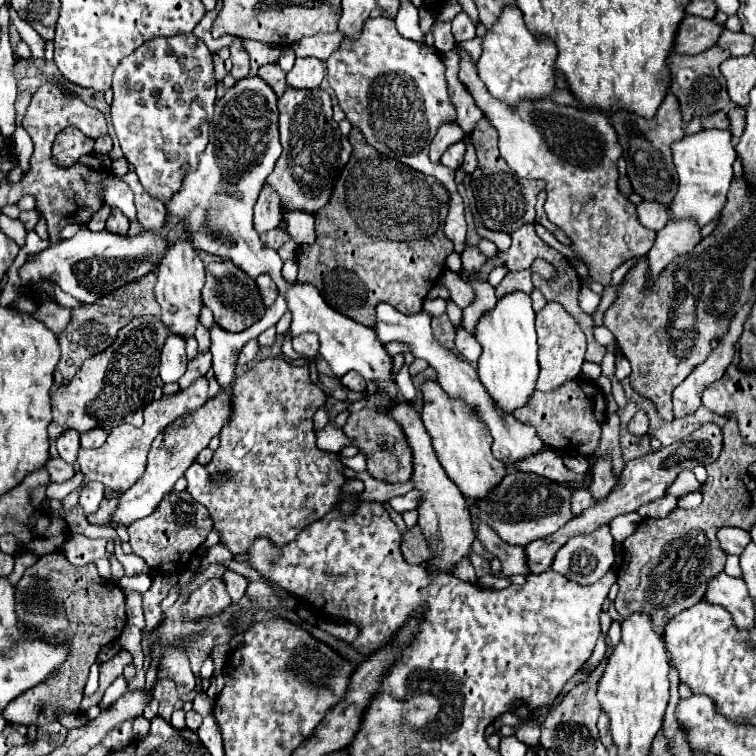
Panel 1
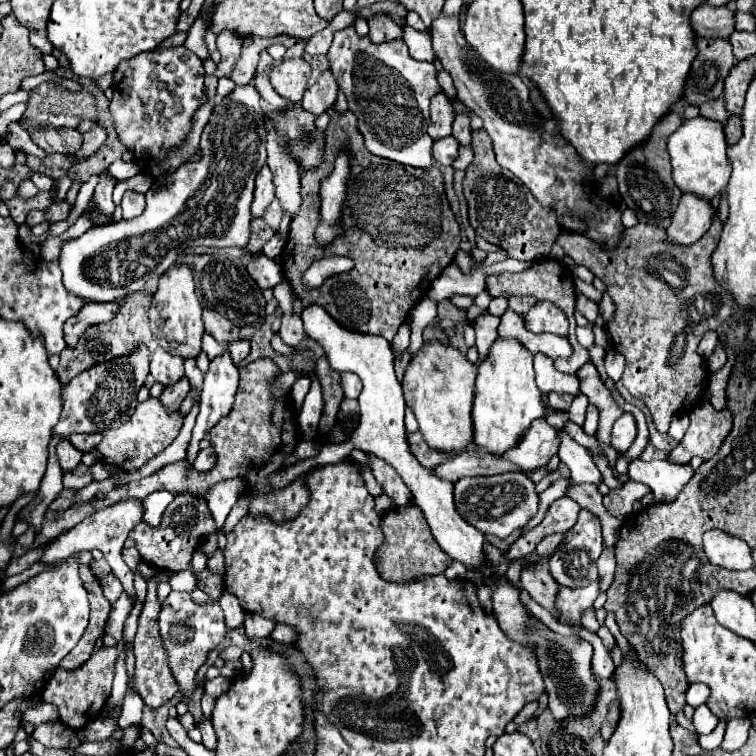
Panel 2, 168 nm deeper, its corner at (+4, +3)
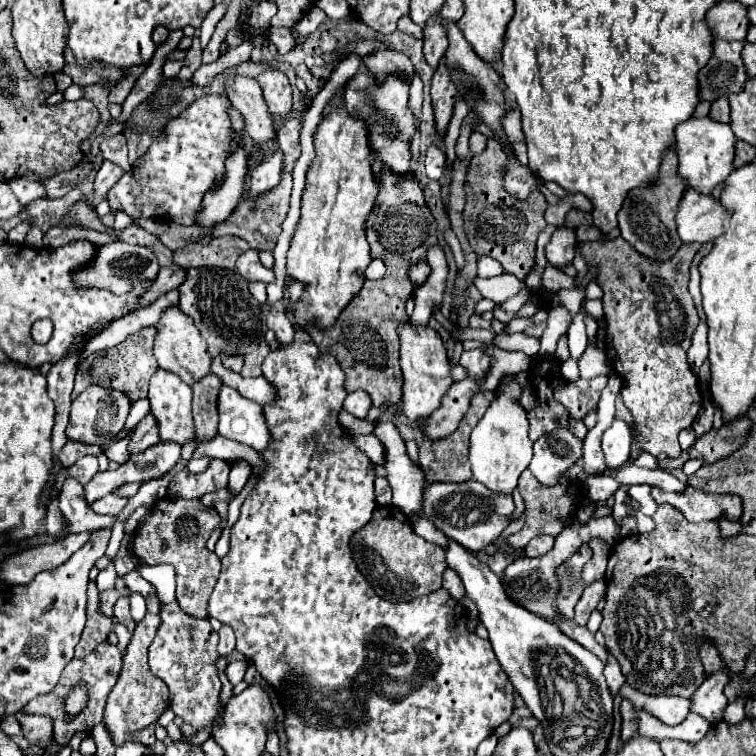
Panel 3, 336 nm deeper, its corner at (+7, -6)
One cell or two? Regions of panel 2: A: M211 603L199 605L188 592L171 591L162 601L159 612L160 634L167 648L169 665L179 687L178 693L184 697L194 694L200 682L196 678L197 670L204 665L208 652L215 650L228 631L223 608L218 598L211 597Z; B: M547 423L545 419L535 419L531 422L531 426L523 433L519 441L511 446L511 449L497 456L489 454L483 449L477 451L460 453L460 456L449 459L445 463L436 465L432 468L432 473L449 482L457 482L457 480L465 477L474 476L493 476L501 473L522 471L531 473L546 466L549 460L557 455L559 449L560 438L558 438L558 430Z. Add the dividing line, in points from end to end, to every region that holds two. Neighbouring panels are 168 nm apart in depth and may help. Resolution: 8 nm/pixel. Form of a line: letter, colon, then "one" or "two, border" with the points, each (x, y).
A: one
B: two, border (492, 455), (496, 458), (505, 459), (522, 470)

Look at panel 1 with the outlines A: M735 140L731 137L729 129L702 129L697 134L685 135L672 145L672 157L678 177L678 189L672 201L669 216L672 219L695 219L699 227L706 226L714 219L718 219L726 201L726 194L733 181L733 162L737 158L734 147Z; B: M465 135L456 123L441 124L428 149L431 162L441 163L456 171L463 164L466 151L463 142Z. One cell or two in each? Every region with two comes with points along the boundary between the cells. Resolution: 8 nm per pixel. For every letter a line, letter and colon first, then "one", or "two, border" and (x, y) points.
A: one
B: two, border (462, 141), (459, 140), (453, 143), (440, 156), (440, 162)

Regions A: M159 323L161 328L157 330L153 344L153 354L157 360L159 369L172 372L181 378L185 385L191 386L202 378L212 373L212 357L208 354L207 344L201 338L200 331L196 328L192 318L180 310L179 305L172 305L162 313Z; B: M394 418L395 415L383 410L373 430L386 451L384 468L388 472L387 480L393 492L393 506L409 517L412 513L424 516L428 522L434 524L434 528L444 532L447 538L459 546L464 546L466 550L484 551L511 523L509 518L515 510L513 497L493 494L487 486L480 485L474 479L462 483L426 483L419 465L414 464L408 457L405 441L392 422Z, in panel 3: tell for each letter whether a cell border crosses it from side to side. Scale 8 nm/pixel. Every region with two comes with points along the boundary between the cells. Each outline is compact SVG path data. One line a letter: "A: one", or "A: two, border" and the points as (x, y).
A: one
B: two, border (427, 483), (424, 486), (420, 501), (421, 514)

